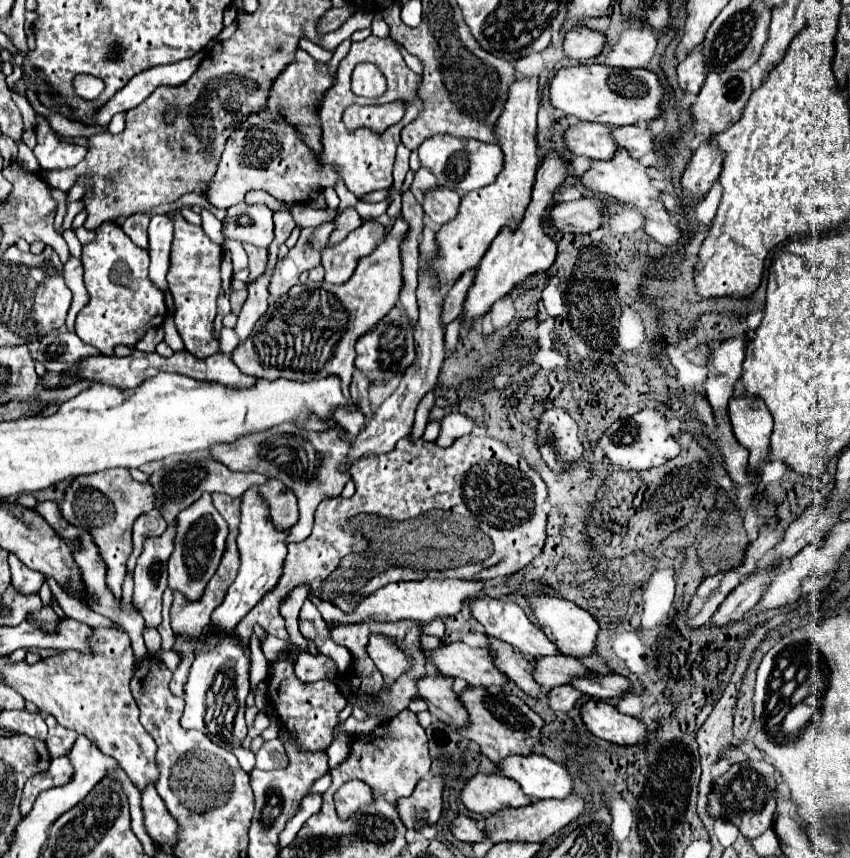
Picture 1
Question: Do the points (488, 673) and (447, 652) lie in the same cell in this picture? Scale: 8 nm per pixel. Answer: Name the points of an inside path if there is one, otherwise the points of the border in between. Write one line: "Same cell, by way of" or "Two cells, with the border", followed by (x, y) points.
Same cell, by way of (486, 676)

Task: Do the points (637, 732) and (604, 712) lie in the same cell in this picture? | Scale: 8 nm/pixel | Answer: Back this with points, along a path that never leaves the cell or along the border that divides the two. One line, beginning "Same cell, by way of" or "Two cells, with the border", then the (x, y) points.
Same cell, by way of (615, 730)

